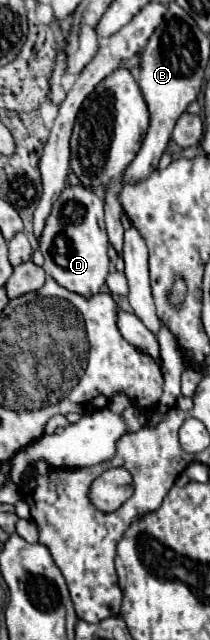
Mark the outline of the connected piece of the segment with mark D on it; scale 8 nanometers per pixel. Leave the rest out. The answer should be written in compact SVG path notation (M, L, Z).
M82 184L66 186L54 204L52 214L46 220L46 228L40 238L40 252L44 254L44 270L60 286L82 296L100 292L110 260L108 260L108 236L104 226L104 202L94 194L94 190Z

